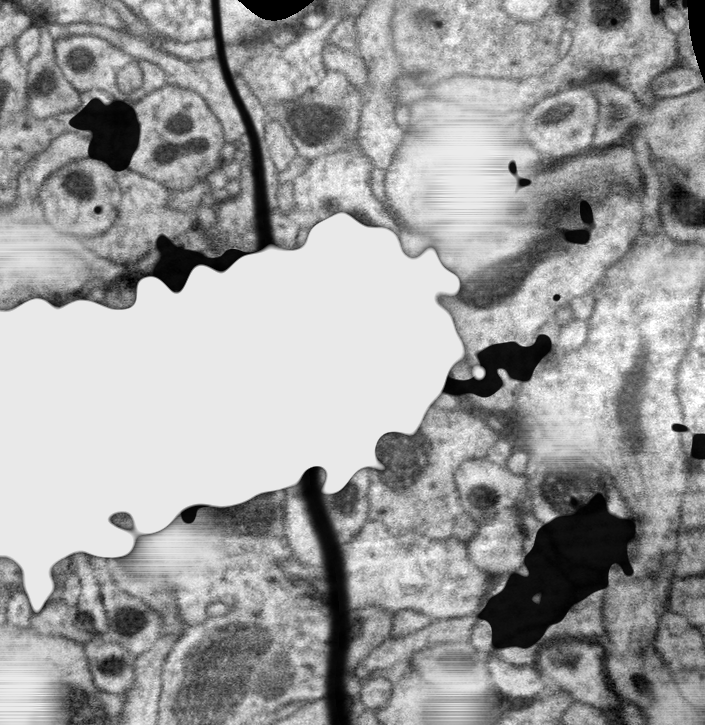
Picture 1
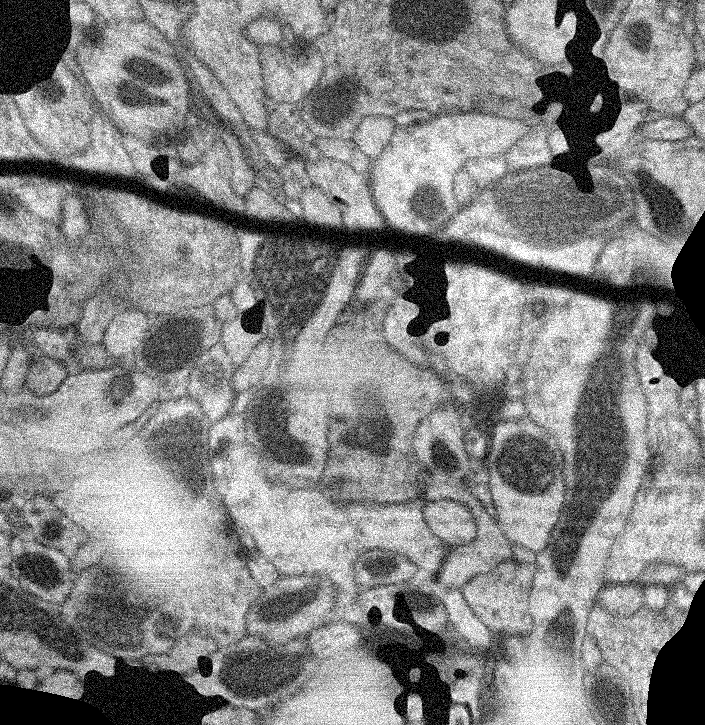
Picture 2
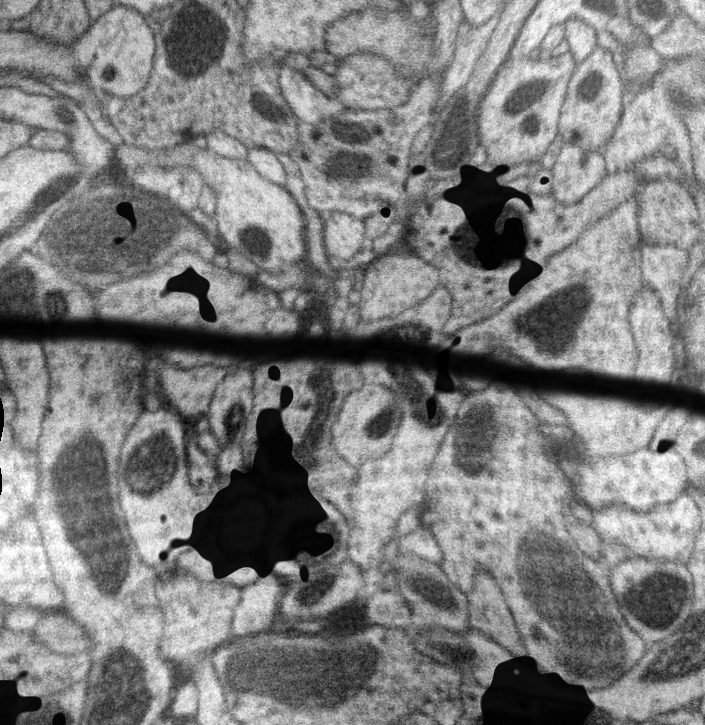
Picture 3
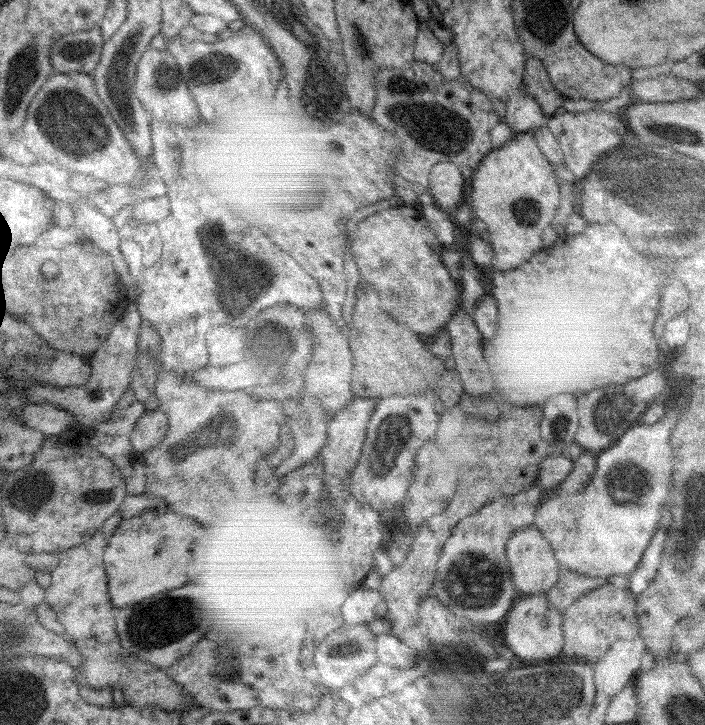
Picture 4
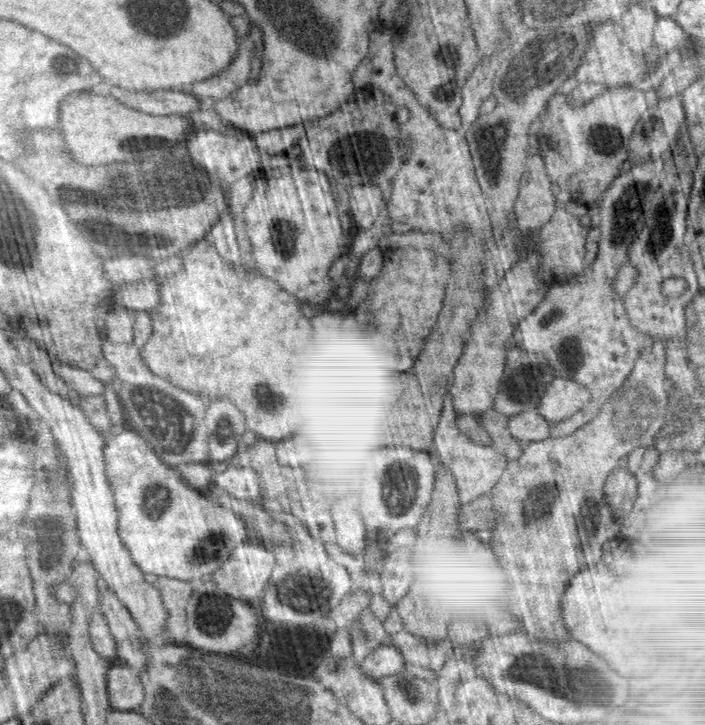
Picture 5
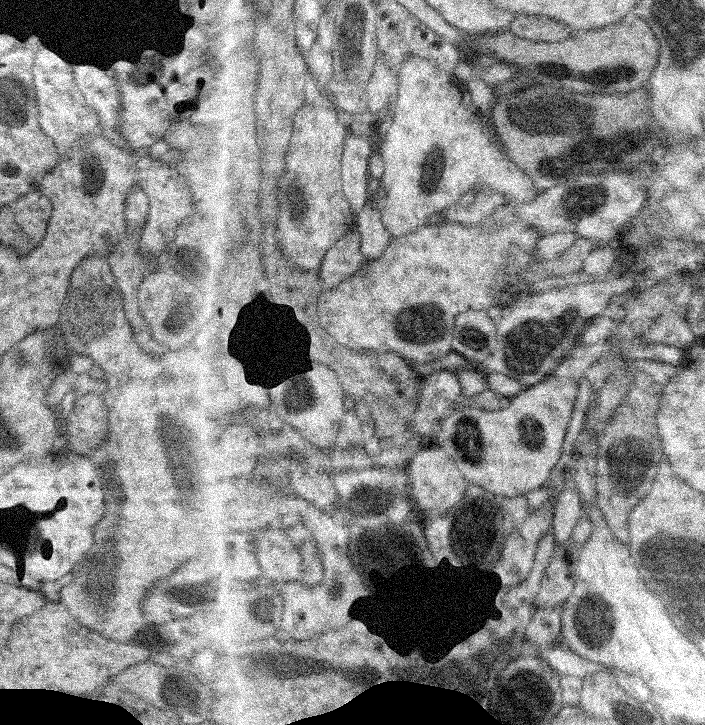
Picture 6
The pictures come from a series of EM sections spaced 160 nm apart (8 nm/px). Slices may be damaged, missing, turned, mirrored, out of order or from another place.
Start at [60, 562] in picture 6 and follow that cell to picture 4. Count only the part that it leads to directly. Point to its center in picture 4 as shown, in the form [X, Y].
[151, 555]

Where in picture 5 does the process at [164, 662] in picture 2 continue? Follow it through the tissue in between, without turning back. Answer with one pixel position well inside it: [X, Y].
[425, 610]

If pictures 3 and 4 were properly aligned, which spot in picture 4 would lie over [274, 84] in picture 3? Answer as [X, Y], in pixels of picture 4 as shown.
[463, 57]

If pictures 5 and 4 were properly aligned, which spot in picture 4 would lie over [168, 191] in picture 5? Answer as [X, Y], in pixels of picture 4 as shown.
[627, 183]

